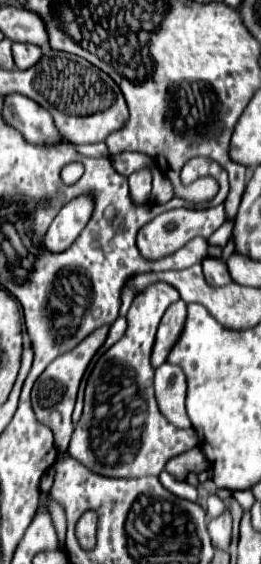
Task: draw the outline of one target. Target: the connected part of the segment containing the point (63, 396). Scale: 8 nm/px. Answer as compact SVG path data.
M99 327L95 329L83 343L79 343L75 349L67 351L65 355L57 357L41 375L39 379L35 381L33 385L33 391L31 391L31 403L33 403L33 411L35 411L35 417L47 425L53 435L55 435L55 447L59 449L59 453L65 453L67 451L67 445L69 445L69 439L71 439L71 433L73 433L73 421L71 421L71 413L73 413L73 405L75 405L75 397L77 397L77 387L83 379L83 373L85 369L89 367L93 355L97 353L97 349L103 345L105 337L109 333L109 327Z

